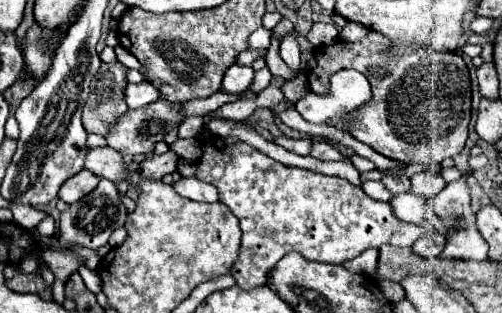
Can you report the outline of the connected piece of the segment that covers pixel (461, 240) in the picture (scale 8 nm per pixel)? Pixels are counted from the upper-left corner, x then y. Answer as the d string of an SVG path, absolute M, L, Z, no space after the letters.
M462 176L456 182L446 184L440 194L434 198L434 210L436 214L444 220L444 224L450 230L450 238L446 242L446 248L442 252L442 258L448 260L476 260L476 262L484 262L486 260L486 242L484 238L476 232L476 224L474 224L474 212L470 208L470 192L468 192L468 184L466 178Z

